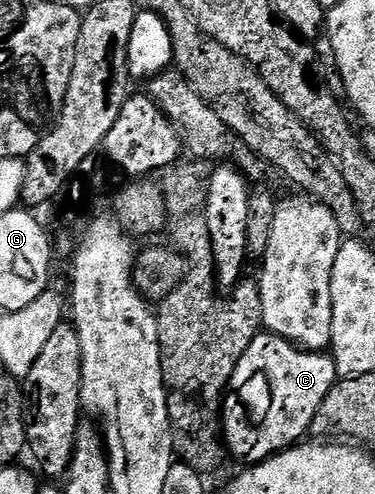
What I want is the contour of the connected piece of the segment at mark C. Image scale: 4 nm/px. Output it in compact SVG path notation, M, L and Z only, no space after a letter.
M261 330L246 354L238 358L222 397L222 443L227 455L251 466L303 441L309 435L318 406L322 406L337 379L336 363L327 351L301 350L286 338Z

